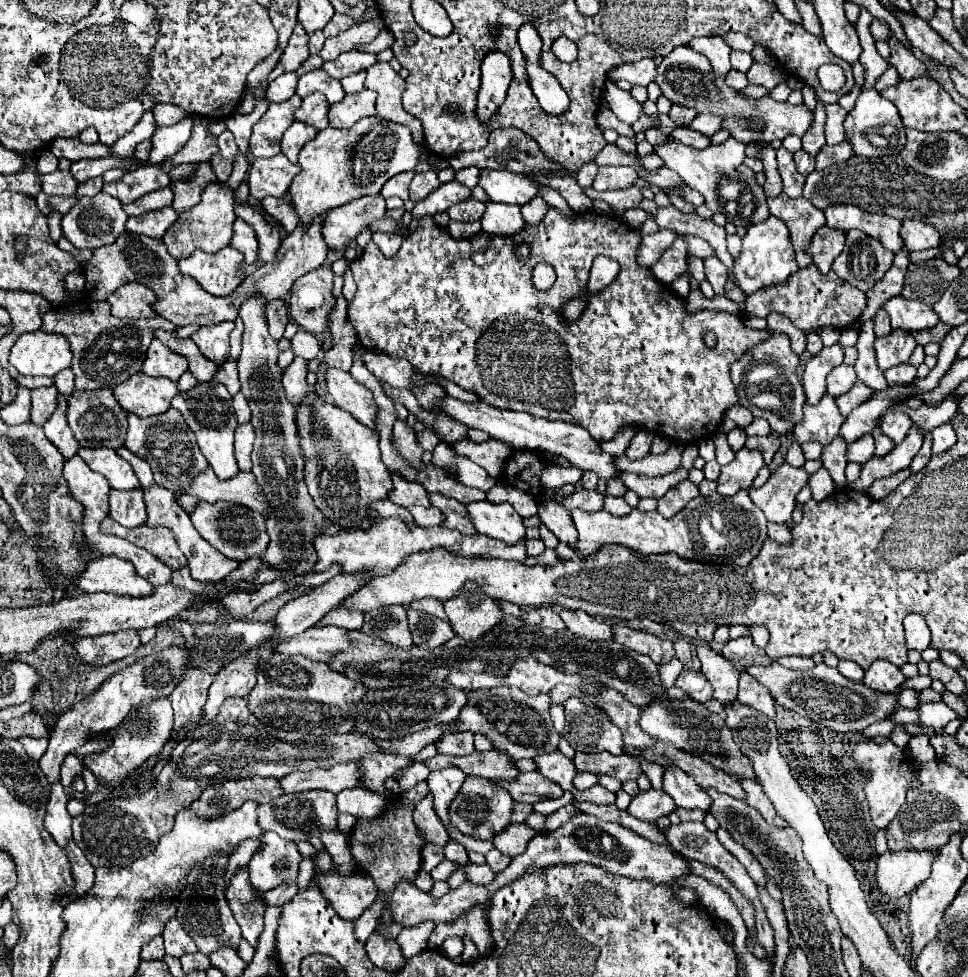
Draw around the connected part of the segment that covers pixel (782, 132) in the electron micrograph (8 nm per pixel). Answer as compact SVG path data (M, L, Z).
M679 46L669 56L661 58L657 66L657 84L663 96L667 96L673 104L695 108L697 112L713 112L725 116L723 128L729 130L733 138L745 144L749 144L751 140L763 140L765 144L769 144L771 140L783 140L789 134L803 136L813 124L813 112L805 104L793 106L789 102L775 102L769 96L761 100L741 98L733 88L725 84L725 80L717 80L711 72L709 60L689 46Z

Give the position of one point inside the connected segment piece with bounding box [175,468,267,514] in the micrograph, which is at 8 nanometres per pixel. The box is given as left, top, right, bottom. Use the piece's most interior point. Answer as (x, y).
(243, 489)

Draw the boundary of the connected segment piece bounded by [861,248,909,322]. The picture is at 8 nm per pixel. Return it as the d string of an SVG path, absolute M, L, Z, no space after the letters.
M903 248L903 250L899 250L895 254L893 266L887 270L883 280L879 280L875 284L875 288L871 288L867 292L867 306L865 306L865 310L861 314L861 322L871 320L877 314L877 310L883 306L883 302L887 302L889 298L901 294L903 284L905 284L907 266L909 266L909 252Z

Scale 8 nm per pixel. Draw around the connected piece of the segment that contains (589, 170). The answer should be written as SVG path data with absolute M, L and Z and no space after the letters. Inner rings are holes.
M589 162L589 164L583 164L583 168L575 174L575 180L579 182L579 186L583 186L583 188L587 188L587 186L591 186L593 184L593 178L595 178L595 174L597 174L597 164L595 162Z

